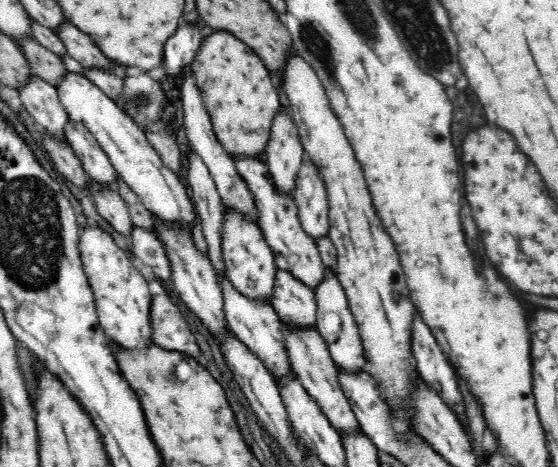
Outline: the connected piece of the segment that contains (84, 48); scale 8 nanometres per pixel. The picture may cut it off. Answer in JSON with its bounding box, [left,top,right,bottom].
[55,21,118,67]

